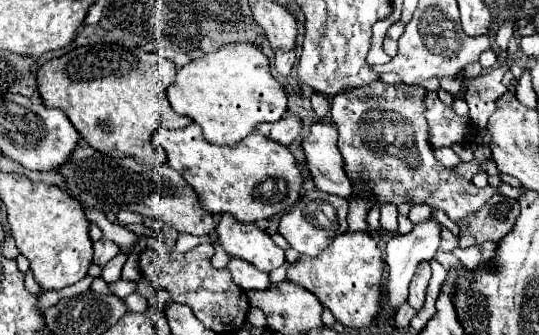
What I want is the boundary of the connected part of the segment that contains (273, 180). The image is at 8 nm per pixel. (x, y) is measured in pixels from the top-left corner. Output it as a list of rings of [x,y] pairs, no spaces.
[[[190,124],[180,130],[158,128],[154,132],[154,142],[166,150],[168,164],[176,172],[180,172],[180,176],[186,182],[190,182],[190,186],[194,188],[194,192],[200,198],[202,208],[210,214],[232,214],[238,222],[256,222],[256,220],[264,220],[274,214],[280,214],[280,212],[284,214],[286,210],[290,210],[294,206],[294,202],[300,196],[302,176],[294,162],[294,156],[290,154],[290,150],[286,146],[276,144],[270,138],[264,138],[258,132],[248,134],[242,142],[236,142],[232,146],[216,146],[216,144],[208,144],[202,138],[198,124]]]

